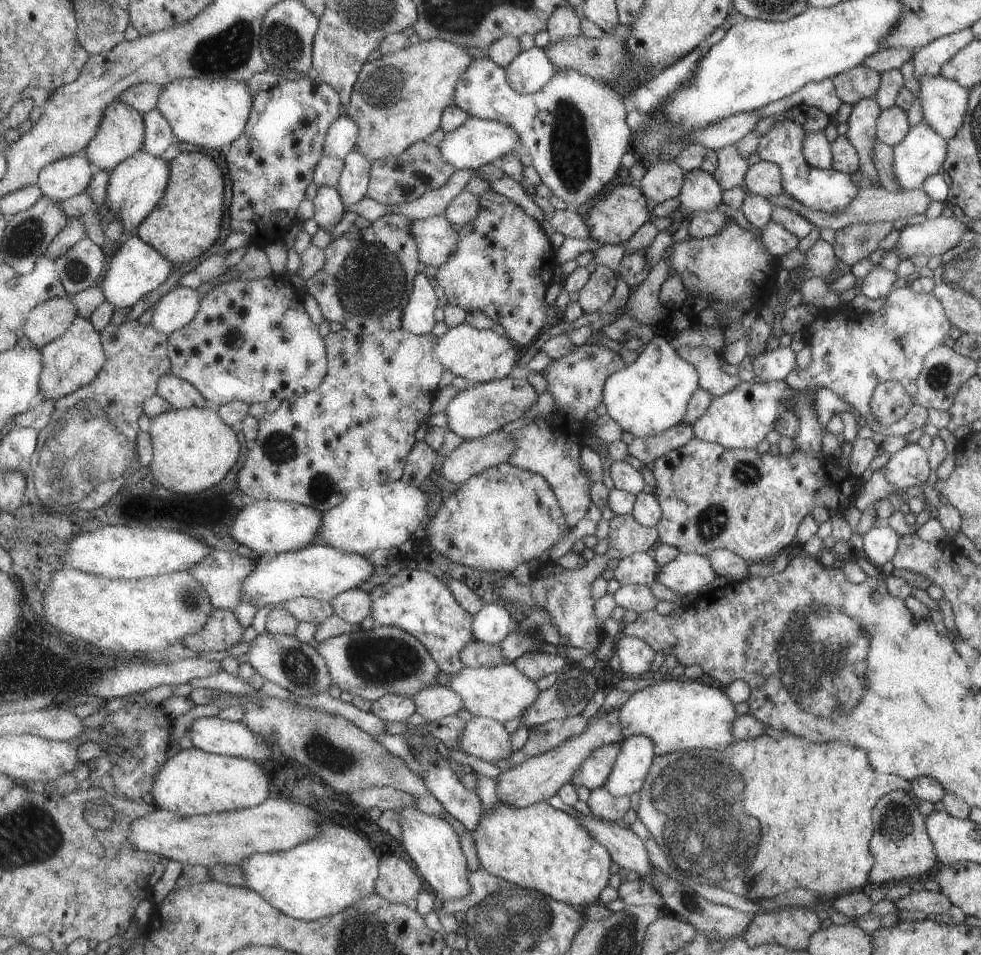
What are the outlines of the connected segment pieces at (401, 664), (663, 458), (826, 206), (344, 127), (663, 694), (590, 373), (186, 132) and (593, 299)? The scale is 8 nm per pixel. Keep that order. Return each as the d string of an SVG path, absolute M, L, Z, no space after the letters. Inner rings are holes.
M397 627L361 628L319 642L317 650L325 657L333 682L341 690L373 702L389 693L415 697L420 690L435 685L437 674L442 671L423 641Z
M799 391L798 394L788 403L793 414L799 420L799 429L794 434L795 438L792 439L794 446L793 452L787 458L780 453L775 454L758 454L755 450L747 449L727 449L717 443L705 442L696 439L694 436L692 439L685 443L683 446L668 452L667 454L661 455L656 458L652 464L652 475L654 476L654 496L658 499L659 506L662 509L661 520L658 521L656 526L658 531L657 543L665 543L666 545L676 548L680 553L697 553L700 555L707 555L715 549L727 549L728 551L734 552L737 556L743 558L750 563L765 563L773 558L783 546L787 546L791 540L793 540L793 532L797 528L797 524L801 522L801 518L813 508L813 506L821 506L821 508L838 509L842 511L851 504L854 504L855 495L858 492L861 480L858 476L852 475L847 468L839 468L839 465L835 462L836 458L831 456L820 457L820 450L823 450L823 435L826 433L825 427L820 425L818 417L813 410L813 396L809 395L808 392Z
M781 120L769 132L758 138L755 151L760 159L775 163L780 168L785 194L811 210L837 213L854 200L859 186L853 185L850 174L840 173L831 168L816 169L809 166L802 153L802 142L806 134L801 126L789 120Z
M348 114L340 116L327 133L324 154L338 159L346 159L356 148L359 136L359 125Z
M659 680L655 685L635 691L619 707L620 730L623 739L631 735L643 735L654 743L654 754L669 754L689 749L713 749L719 752L733 744L732 723L737 714L729 698L715 686L699 684L699 681Z
M589 342L575 346L574 351L560 359L551 360L543 370L548 380L548 392L555 398L555 410L546 416L535 418L535 423L515 430L518 440L511 455L510 463L522 469L542 474L555 489L558 501L566 512L570 528L577 526L590 510L591 480L583 474L581 450L586 434L587 412L603 402L603 387L607 377L626 365L618 352L604 349L599 344Z
M175 79L170 82L163 92L157 108L169 119L176 138L191 143L195 148L228 149L246 130L254 108L255 94L245 81L235 79Z
M597 266L589 282L579 292L579 301L584 311L594 313L601 309L613 294L613 288L615 288L615 274L606 266Z

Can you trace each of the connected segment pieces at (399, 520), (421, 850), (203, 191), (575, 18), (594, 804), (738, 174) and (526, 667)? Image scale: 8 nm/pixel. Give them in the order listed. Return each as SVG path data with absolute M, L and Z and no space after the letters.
M402 478L398 481L390 483L379 483L371 486L368 489L357 489L340 502L334 509L325 511L324 521L320 527L318 535L319 542L334 546L339 550L344 550L350 553L368 555L377 548L395 548L401 546L403 542L407 542L417 532L423 523L426 523L429 517L429 504L431 504L431 496L421 490L419 486L415 486Z
M419 808L397 810L402 828L403 846L416 864L419 875L433 888L441 901L453 901L466 897L471 891L468 858L463 852L462 842L453 826L442 818L425 814Z
M201 150L180 153L170 167L165 196L138 226L137 234L177 266L199 258L217 242L225 214L225 176L217 161Z
M565 5L555 9L548 22L549 44L556 44L559 39L582 34L582 17L580 9Z
M599 787L591 791L586 804L593 816L603 821L615 822L629 810L629 806L631 806L629 802L631 802L629 795L614 797L603 787Z
M725 145L716 150L718 164L711 176L719 183L722 190L740 186L745 194L751 193L744 186L747 161L738 153L735 145Z
M529 651L515 662L517 668L530 679L541 680L547 674L560 673L567 666L567 659L557 654Z

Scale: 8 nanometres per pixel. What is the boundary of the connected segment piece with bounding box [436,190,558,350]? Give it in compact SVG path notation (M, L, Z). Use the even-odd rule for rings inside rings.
M495 190L479 196L480 211L475 220L460 229L462 242L458 252L440 266L436 272L438 284L445 290L447 302L464 308L467 312L478 310L501 324L509 338L525 349L541 332L548 320L547 291L553 284L553 267L557 252L545 234L541 222L531 218L521 206Z

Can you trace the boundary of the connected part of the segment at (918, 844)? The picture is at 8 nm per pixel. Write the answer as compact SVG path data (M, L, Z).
M902 790L885 793L871 811L874 823L874 836L870 838L869 849L875 859L875 864L870 870L870 882L885 884L903 878L915 876L925 877L925 872L931 871L935 866L935 855L931 846L931 839L923 826L923 818L917 812L917 806L911 802L912 796L907 796Z

